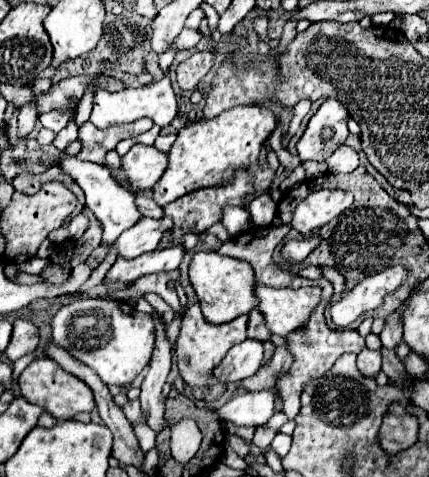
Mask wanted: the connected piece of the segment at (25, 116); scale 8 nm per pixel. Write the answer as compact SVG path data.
M25 106L23 110L19 110L19 138L25 138L33 130L37 118L39 116L33 110L33 106Z

